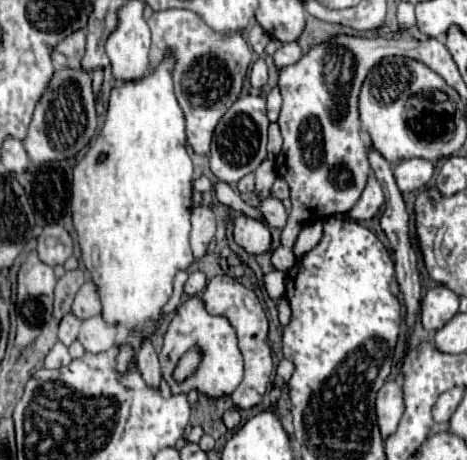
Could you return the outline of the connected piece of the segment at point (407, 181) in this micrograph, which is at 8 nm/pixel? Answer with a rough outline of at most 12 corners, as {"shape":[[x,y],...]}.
{"shape":[[411,158],[397,164],[397,186],[413,192],[433,176],[433,162]]}

